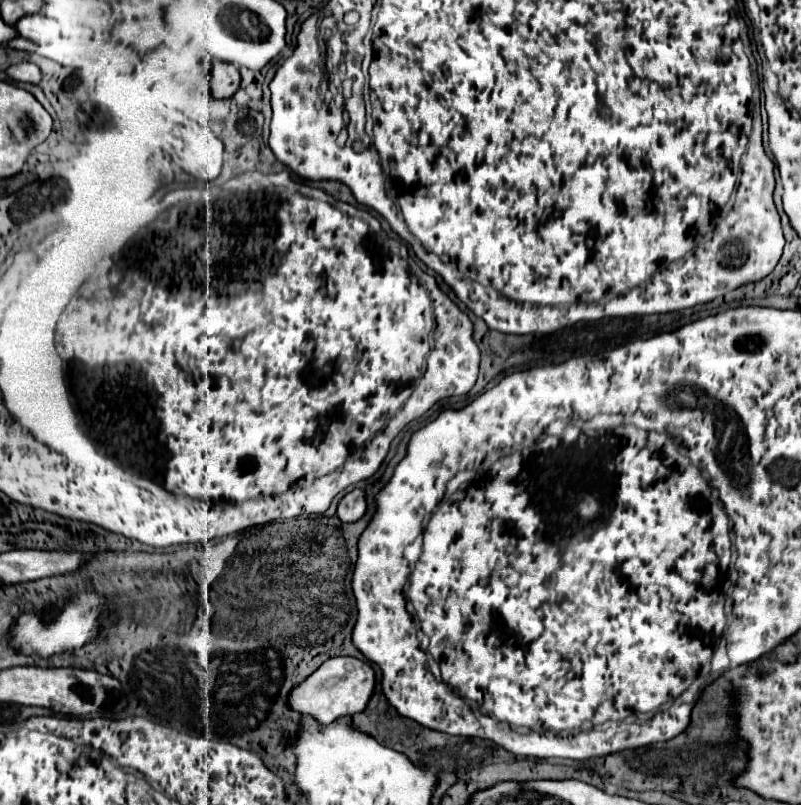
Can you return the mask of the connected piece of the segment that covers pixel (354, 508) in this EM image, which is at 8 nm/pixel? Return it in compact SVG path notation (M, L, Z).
M359 488L345 494L337 508L337 516L343 522L357 522L359 518L365 516L365 512L367 512L367 496L365 496L365 490L359 490Z

